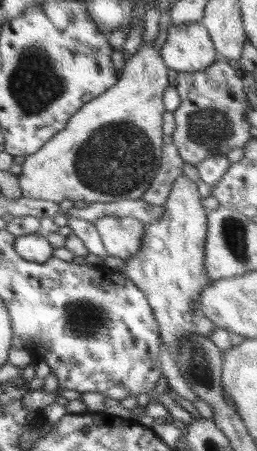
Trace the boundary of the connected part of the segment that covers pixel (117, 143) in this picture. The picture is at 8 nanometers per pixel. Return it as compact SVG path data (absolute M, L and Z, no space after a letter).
M155 42L144 44L140 50L126 60L124 70L118 75L117 81L105 93L100 94L96 98L86 102L78 112L75 112L66 126L55 134L40 150L25 157L24 163L21 165L22 171L18 174L18 185L20 185L21 193L24 197L35 199L48 199L54 202L62 202L62 200L86 201L88 203L97 202L118 202L118 200L136 200L142 197L144 191L151 185L154 176L158 172L163 157L163 114L165 113L162 95L164 90L168 88L168 66L164 64L160 54L156 52Z

